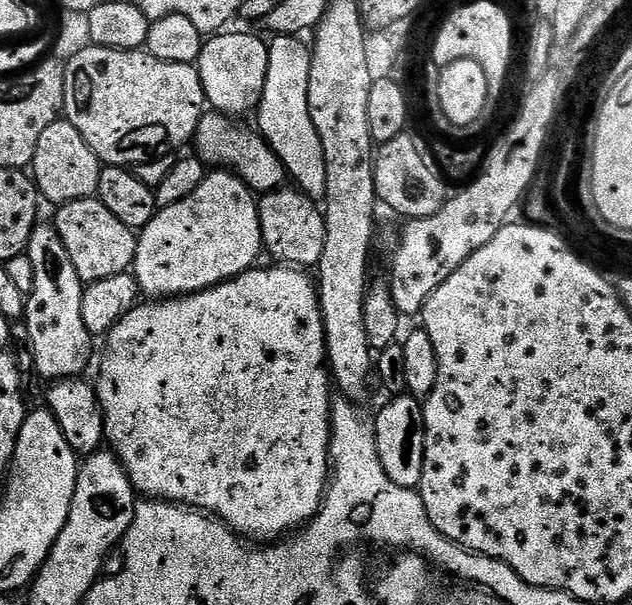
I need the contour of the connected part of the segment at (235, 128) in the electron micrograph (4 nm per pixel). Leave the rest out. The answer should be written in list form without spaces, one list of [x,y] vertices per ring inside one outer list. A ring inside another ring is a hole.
[[[206,113],[197,126],[196,154],[210,168],[232,171],[254,193],[278,190],[284,184],[281,182],[287,179],[284,165],[260,133],[252,126],[244,127],[241,123],[244,122],[228,115]]]

